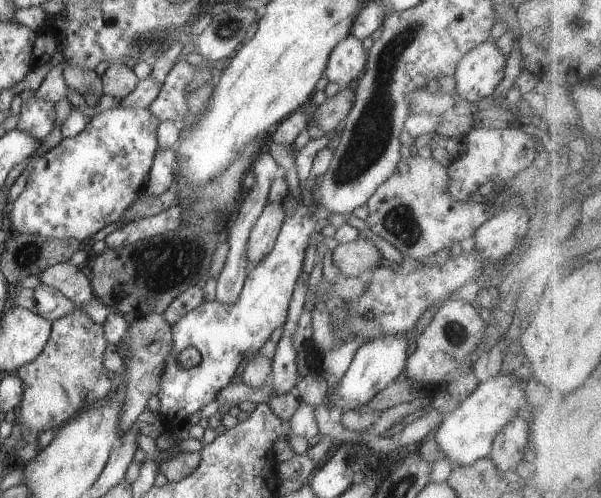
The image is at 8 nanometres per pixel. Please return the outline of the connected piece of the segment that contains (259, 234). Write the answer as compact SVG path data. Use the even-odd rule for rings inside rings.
M282 201L273 203L262 210L260 217L252 226L246 248L248 274L271 252L271 249L274 249L284 216Z

